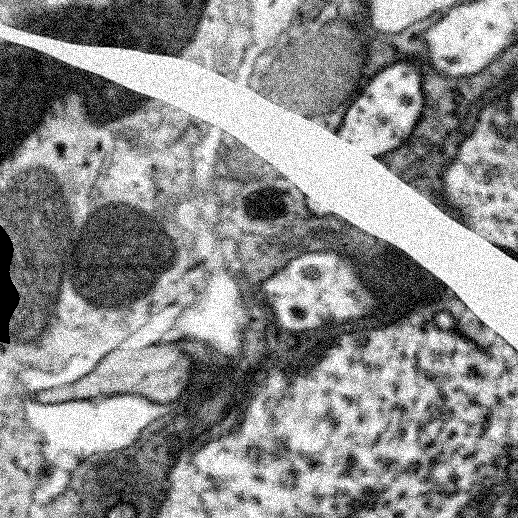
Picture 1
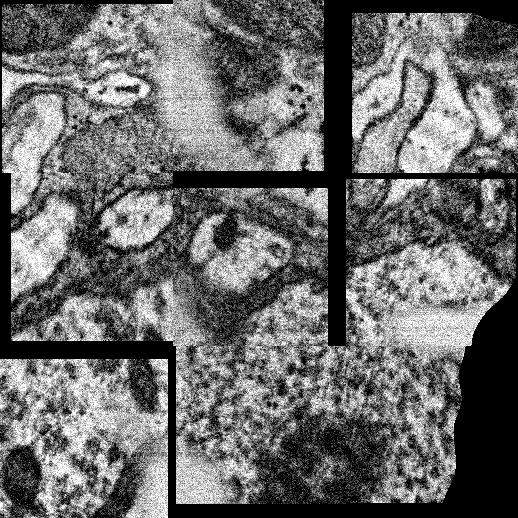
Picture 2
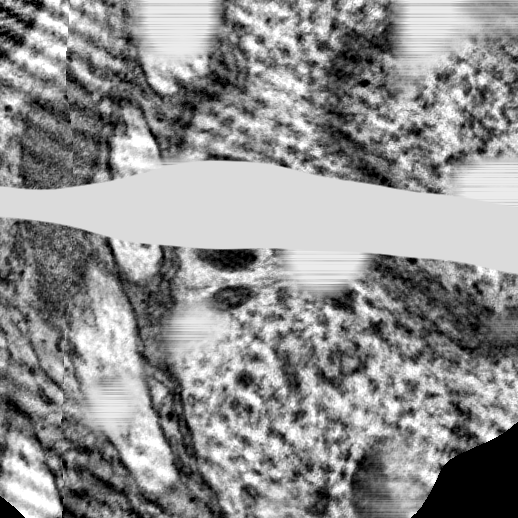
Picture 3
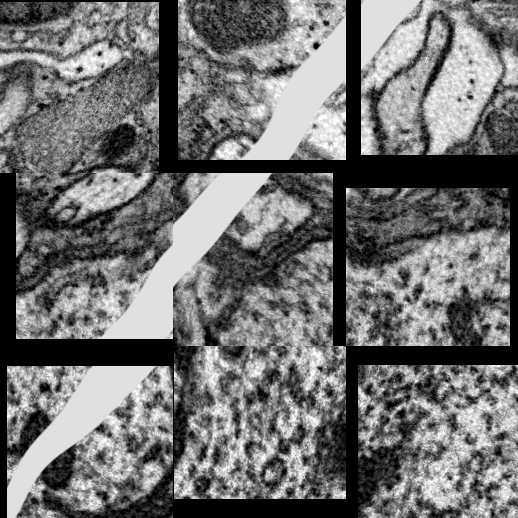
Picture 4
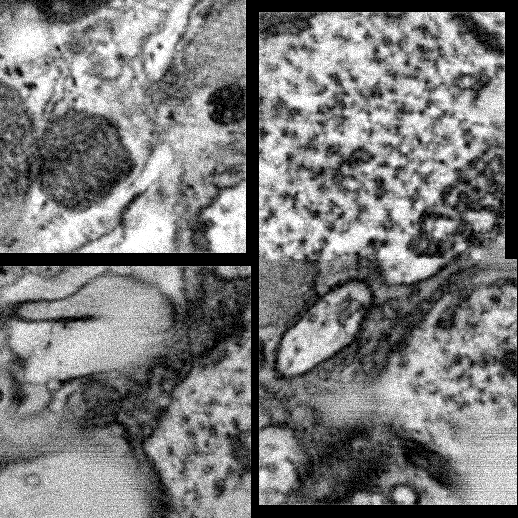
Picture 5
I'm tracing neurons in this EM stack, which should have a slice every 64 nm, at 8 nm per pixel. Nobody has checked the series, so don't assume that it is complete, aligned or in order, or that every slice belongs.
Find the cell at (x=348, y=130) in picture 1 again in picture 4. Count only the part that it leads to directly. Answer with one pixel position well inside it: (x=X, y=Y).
(x=114, y=183)

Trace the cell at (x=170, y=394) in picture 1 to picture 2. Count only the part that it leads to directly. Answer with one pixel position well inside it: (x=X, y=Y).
(x=377, y=156)

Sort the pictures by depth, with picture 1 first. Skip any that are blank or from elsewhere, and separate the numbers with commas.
1, 5, 4, 2, 3

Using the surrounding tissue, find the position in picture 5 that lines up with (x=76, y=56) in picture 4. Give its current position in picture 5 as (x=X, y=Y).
(x=159, y=13)

